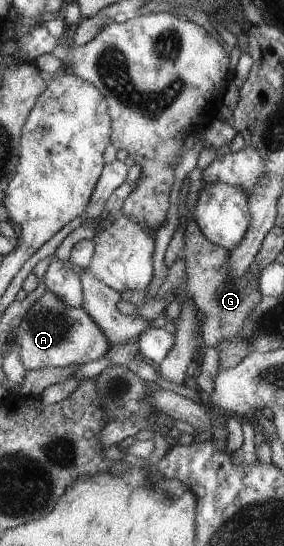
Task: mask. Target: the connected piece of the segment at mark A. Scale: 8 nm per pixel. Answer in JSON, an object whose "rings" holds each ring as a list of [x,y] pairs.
{"rings":[[[48,290],[26,312],[16,337],[21,342],[21,359],[28,371],[86,364],[102,358],[112,347],[102,328],[83,307],[71,307]]]}

